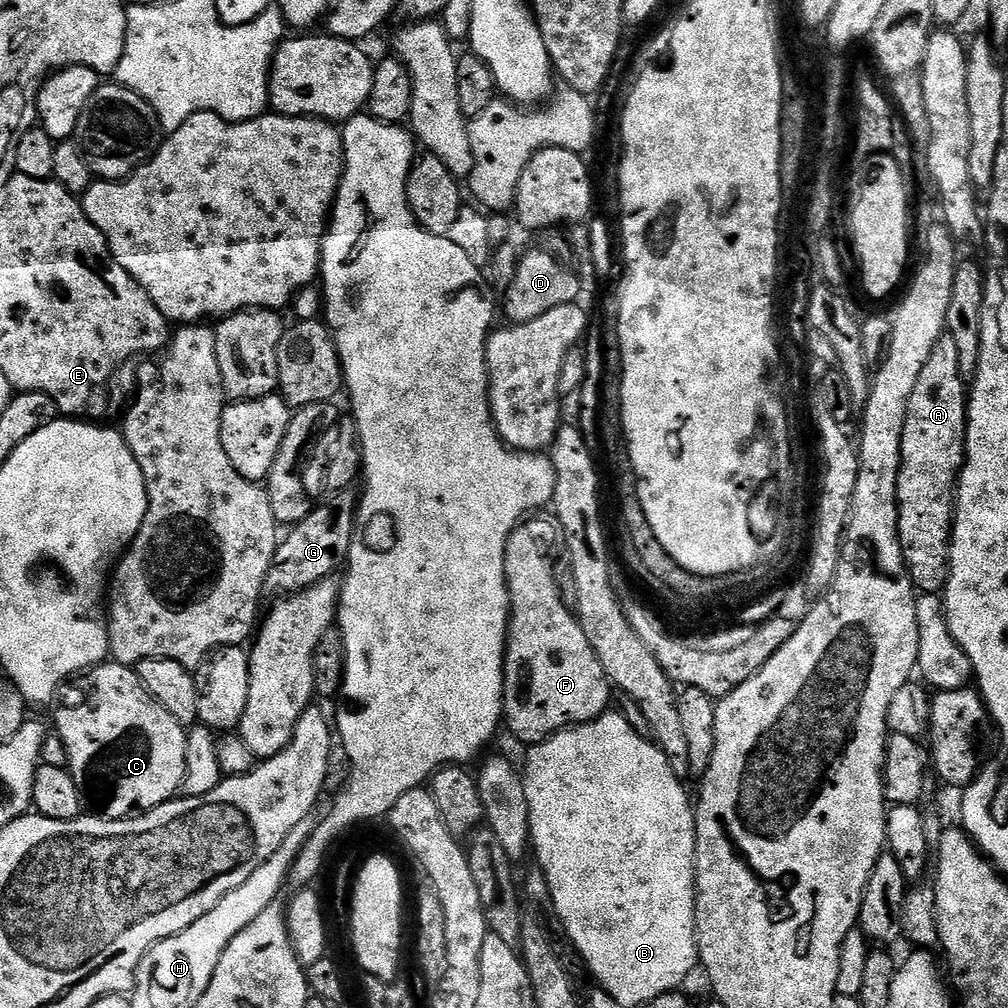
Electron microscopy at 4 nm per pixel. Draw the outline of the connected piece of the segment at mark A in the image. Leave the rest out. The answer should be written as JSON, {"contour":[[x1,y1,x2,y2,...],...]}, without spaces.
{"contour":[[945,334,941,336,938,346,934,346,934,354,930,354,930,362,926,362,926,367,922,369,922,374,918,374,918,383,914,385,914,394,910,394,910,406,906,410,906,426,902,434,902,458,900,459,898,490,896,491,896,505,900,511,898,514,898,534,900,535,904,564,908,568,908,577,912,579,913,589,920,594,943,593,944,587,948,584,948,555,952,545,952,517,954,515,956,489,960,479,960,472,964,469,964,442,968,434,968,397,966,377,960,373,958,350,954,343,954,338,950,338]]}

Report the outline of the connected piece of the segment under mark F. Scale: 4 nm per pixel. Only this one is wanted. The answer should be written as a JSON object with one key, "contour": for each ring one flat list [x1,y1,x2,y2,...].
{"contour":[[525,519,510,534,506,546,506,582,508,597,512,603,508,617,508,646,504,653,504,714,502,717,524,746,541,744,549,736,563,728,585,724,609,711,608,699,614,696,608,683,608,675,594,654,594,646,586,639,579,619,564,601,560,580,556,577,556,544,558,548,558,525,555,519]]}

